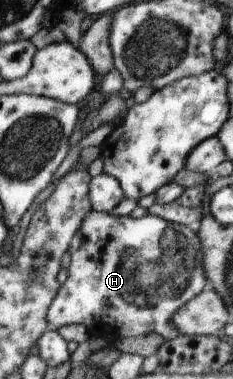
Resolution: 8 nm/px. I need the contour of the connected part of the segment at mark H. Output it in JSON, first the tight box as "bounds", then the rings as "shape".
{"bounds":[50,210,208,340],"shape":[[[92,210],[82,222],[82,228],[69,248],[71,262],[68,276],[50,306],[50,328],[59,331],[66,325],[83,324],[98,337],[112,334],[120,338],[138,338],[145,334],[160,334],[174,340],[180,334],[174,325],[178,308],[200,294],[208,280],[204,272],[204,252],[195,228],[171,225],[162,216],[146,215],[142,218],[116,216]]]}

